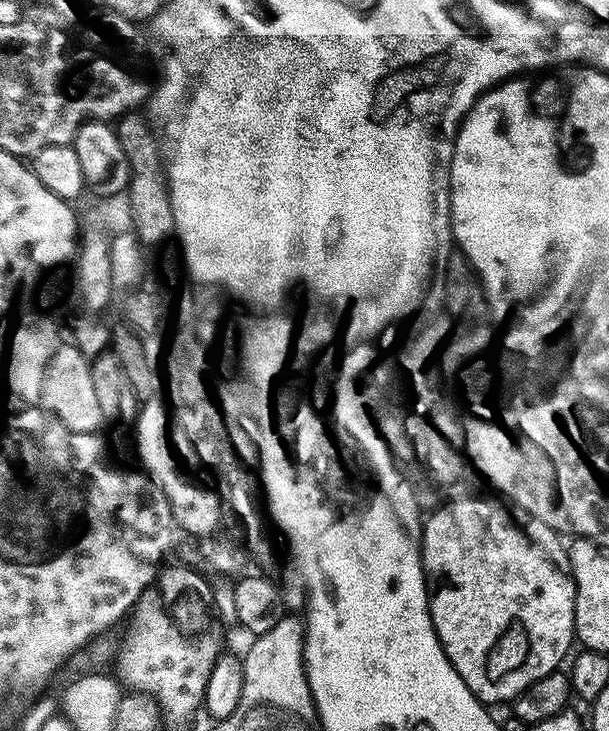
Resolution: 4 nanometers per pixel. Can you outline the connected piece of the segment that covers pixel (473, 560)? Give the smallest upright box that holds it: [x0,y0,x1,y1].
[420,498,575,706]

